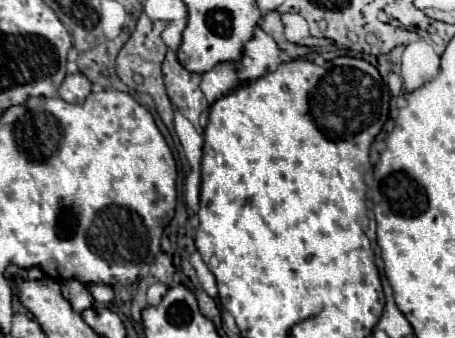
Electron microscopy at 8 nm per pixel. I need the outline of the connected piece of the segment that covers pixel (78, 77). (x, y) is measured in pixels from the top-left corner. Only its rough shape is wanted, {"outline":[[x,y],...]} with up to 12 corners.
{"outline":[[68,74],[60,98],[84,102],[92,82],[82,74]]}

